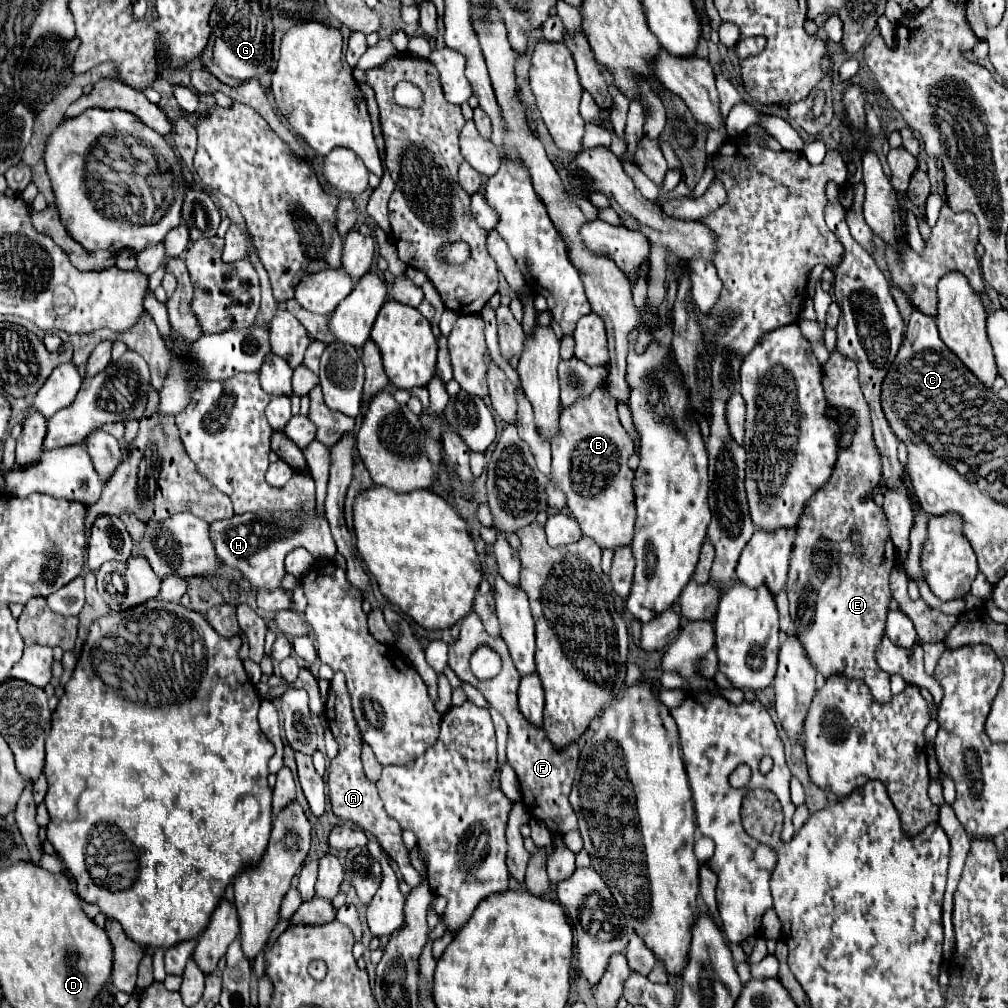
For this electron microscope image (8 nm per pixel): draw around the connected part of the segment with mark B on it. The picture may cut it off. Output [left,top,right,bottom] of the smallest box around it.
[551,390,635,548]

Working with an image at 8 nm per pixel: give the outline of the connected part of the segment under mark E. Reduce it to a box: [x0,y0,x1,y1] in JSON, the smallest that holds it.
[787,348,897,704]

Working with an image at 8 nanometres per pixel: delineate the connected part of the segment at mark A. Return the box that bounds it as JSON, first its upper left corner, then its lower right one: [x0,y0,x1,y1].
[325,671,423,888]

